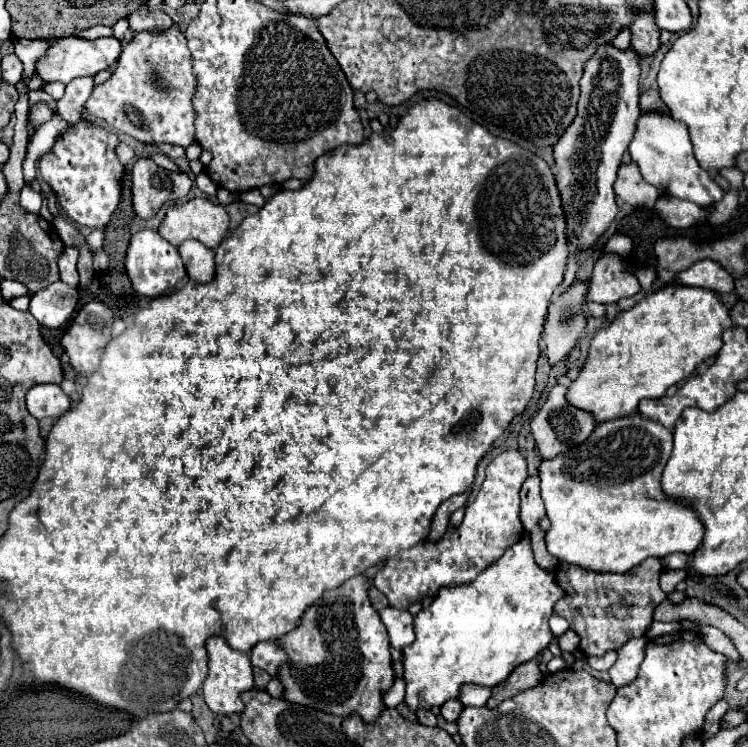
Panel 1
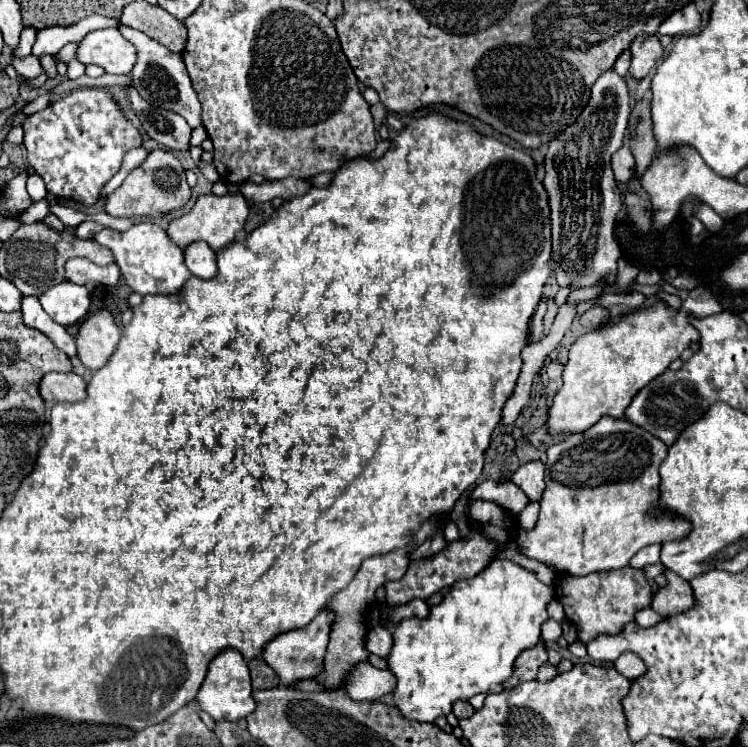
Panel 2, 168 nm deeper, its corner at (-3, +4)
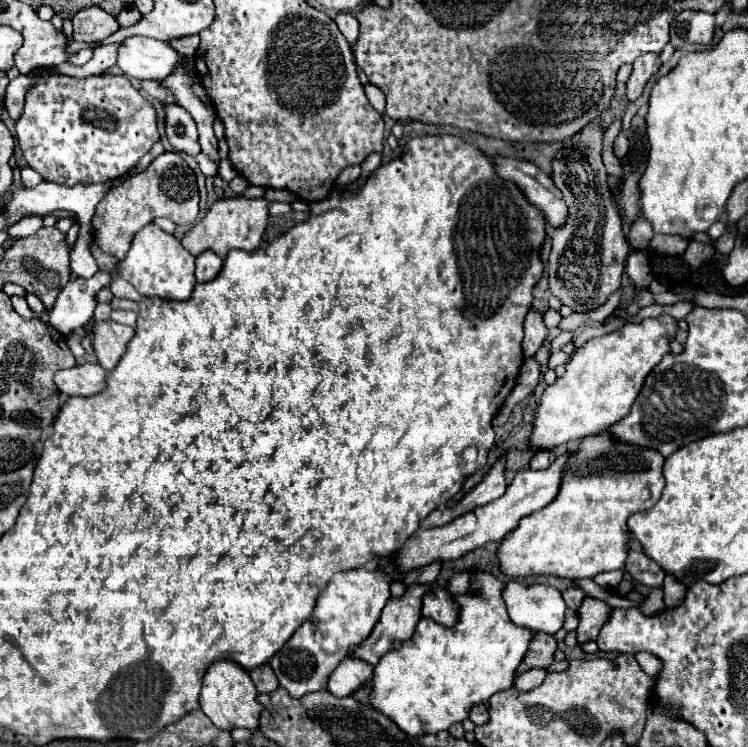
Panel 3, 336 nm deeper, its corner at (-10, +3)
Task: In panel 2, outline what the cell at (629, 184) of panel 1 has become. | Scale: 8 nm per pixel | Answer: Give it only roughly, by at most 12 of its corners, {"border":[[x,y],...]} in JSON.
{"border":[[628,146],[612,156],[614,178],[634,180],[634,156]]}

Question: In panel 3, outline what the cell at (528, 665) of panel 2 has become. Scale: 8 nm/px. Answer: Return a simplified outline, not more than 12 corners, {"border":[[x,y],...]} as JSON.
{"border":[[535,633],[517,675],[533,667],[549,667],[557,641]]}

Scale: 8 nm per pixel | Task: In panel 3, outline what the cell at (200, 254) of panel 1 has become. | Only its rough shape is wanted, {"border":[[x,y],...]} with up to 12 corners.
{"border":[[213,251],[197,257],[197,283],[217,277],[223,259]]}

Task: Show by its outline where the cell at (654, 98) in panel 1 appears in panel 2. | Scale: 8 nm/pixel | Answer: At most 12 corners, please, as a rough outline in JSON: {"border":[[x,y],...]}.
{"border":[[650,94],[634,104],[630,116],[630,150],[636,176],[652,162]]}

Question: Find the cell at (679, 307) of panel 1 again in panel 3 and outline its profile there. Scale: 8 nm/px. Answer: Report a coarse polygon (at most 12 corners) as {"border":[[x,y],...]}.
{"border":[[671,315],[589,339],[533,409],[527,447],[599,435],[669,353]]}

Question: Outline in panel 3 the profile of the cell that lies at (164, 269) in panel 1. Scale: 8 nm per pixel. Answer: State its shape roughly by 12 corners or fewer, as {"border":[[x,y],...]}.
{"border":[[145,225],[111,278],[141,295],[187,301],[195,257]]}

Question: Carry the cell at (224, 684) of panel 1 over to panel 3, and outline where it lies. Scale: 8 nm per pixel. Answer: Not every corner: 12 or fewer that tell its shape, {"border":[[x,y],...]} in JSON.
{"border":[[215,661],[199,703],[215,727],[259,729],[263,705],[249,673]]}

